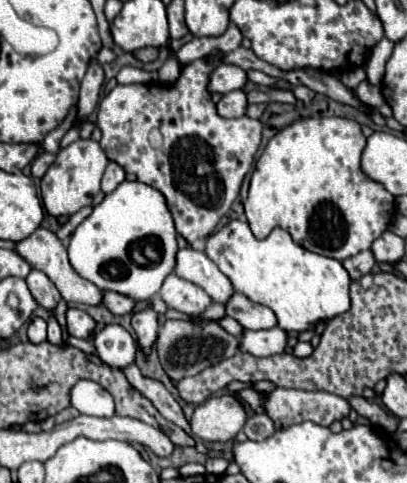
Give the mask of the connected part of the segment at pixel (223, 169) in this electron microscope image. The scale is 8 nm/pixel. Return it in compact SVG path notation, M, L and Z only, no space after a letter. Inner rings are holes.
M217 53L193 61L181 69L181 75L173 85L117 85L101 99L97 111L97 125L103 133L101 149L111 161L123 165L127 173L135 173L137 181L163 193L177 233L191 245L197 239L209 237L221 217L229 211L261 143L261 123L257 119L223 119L217 115L211 93L207 91L209 73L217 63Z

